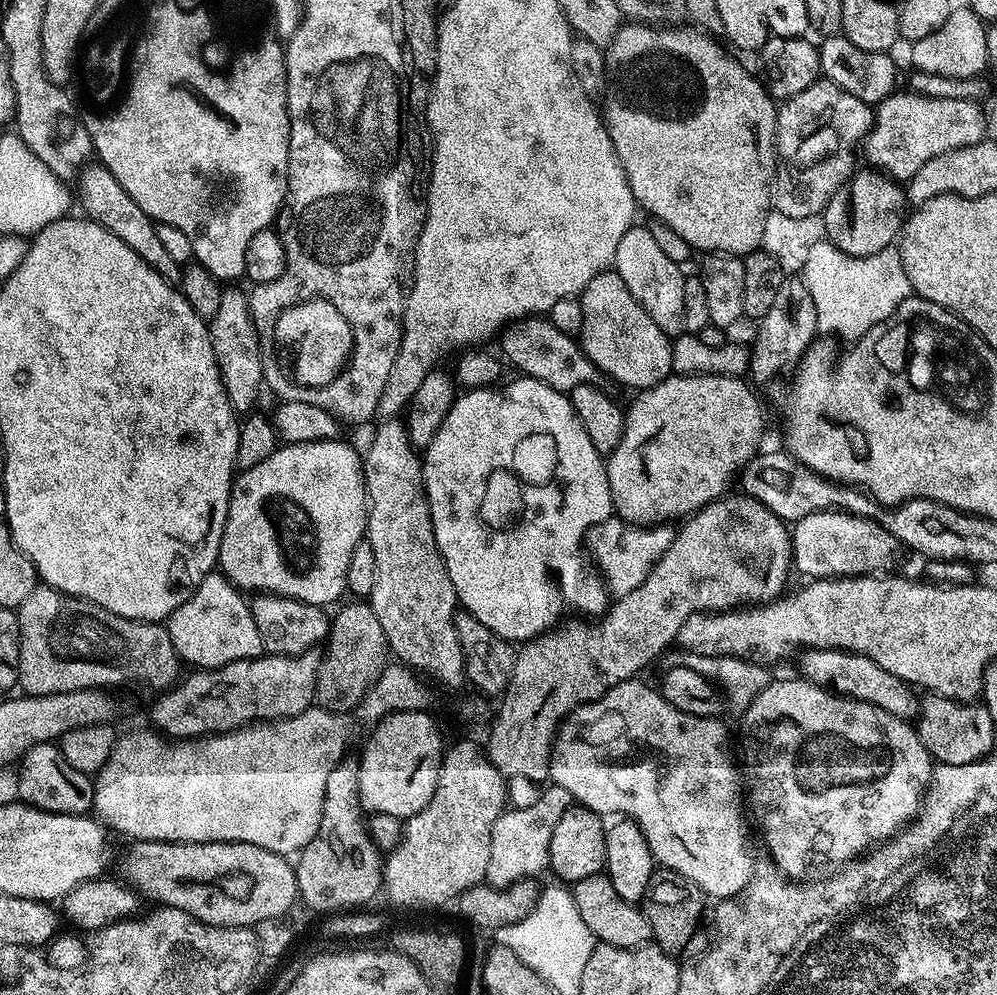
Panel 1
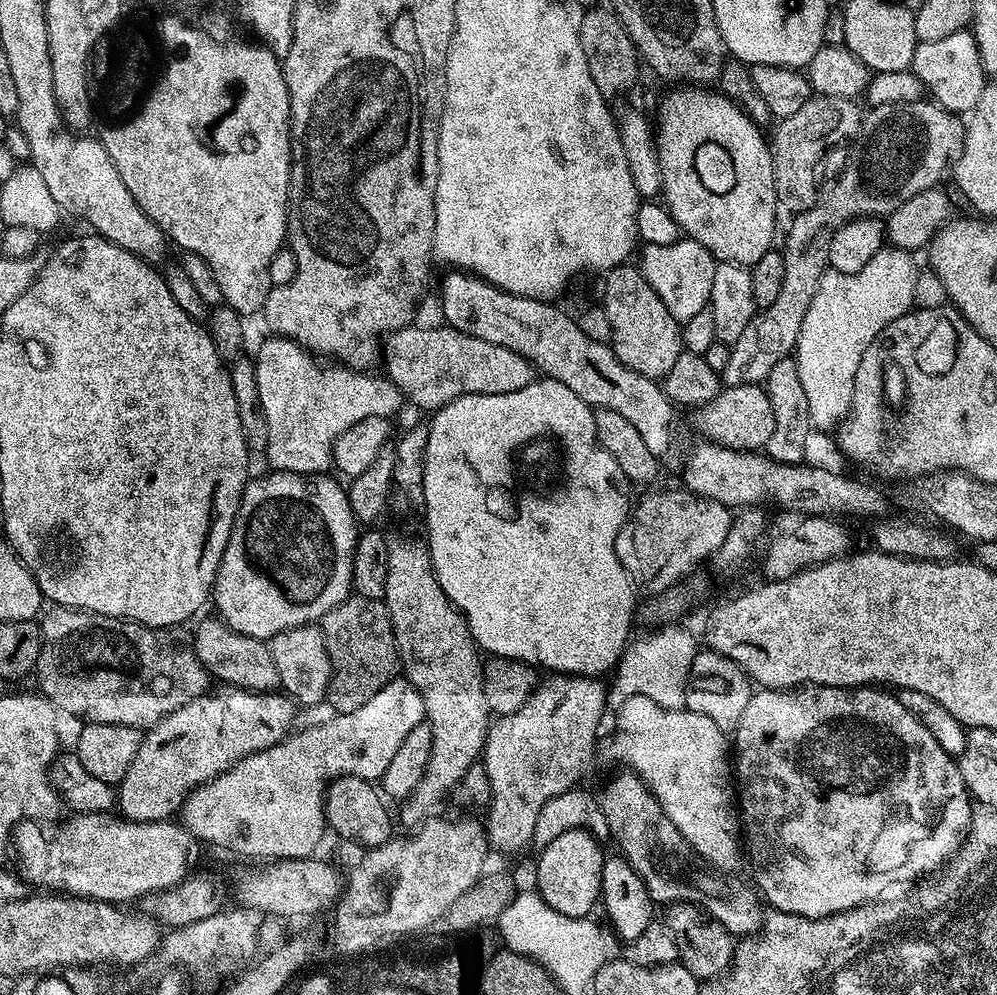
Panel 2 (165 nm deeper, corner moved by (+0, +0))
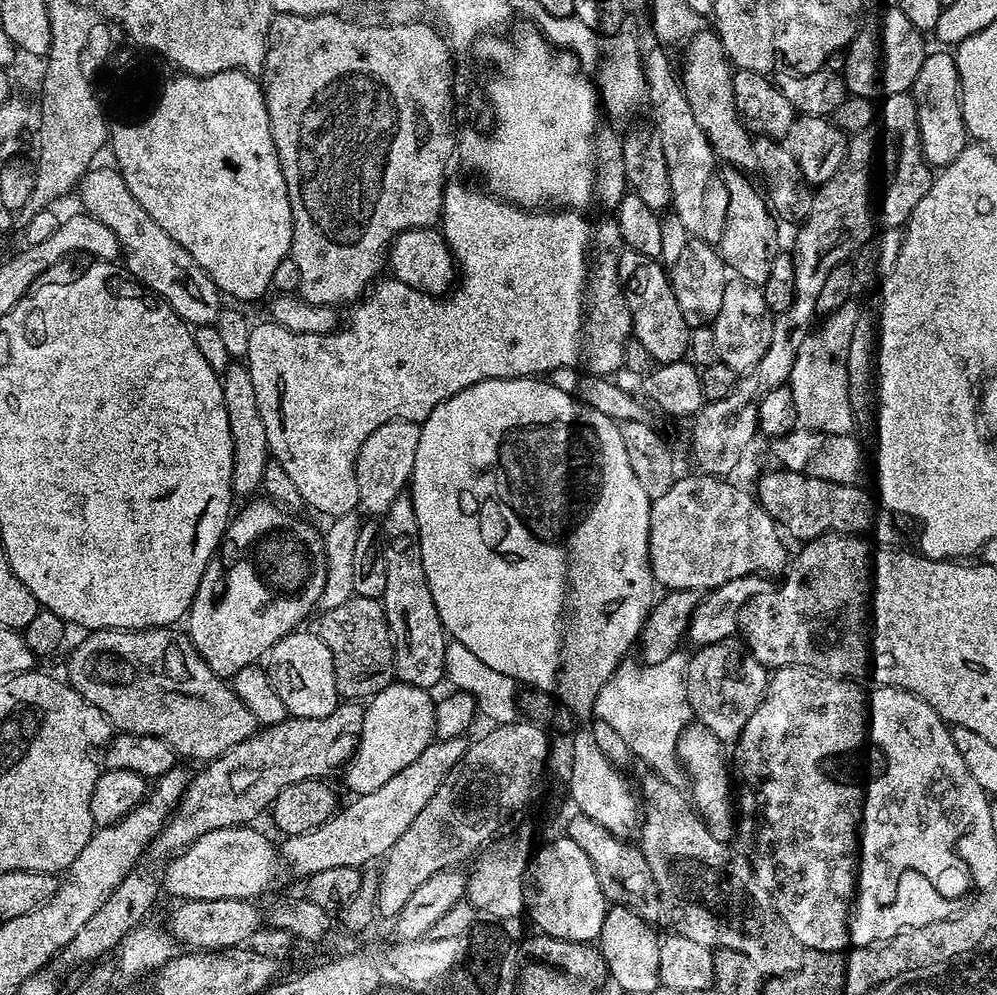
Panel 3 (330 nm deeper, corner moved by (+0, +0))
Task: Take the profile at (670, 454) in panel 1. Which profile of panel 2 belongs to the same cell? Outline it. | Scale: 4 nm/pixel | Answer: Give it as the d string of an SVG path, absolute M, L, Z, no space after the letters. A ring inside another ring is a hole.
M760 384L725 387L713 398L712 403L699 405L695 412L696 428L703 439L739 452L763 449L773 430L774 416L768 395Z

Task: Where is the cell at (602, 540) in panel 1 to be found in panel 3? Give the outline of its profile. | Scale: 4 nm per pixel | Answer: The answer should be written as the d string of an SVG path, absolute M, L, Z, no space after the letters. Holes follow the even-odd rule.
M681 475L672 483L666 494L652 500L648 530L648 553L652 578L661 589L695 588L711 590L730 582L730 578L755 576L757 574L783 573L790 563L790 551L784 545L785 537L776 521L760 505L751 491L727 484L718 476Z

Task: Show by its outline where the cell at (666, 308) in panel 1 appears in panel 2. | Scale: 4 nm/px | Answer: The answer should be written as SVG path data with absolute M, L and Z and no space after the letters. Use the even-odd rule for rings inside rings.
M681 238L670 246L644 244L639 252L639 272L654 290L654 294L658 294L662 306L666 306L666 310L677 322L689 320L694 314L707 309L717 261L712 259L711 254L701 244Z

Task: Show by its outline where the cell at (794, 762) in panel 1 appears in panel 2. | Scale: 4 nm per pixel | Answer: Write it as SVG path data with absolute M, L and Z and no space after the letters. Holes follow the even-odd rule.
M801 686L791 690L756 690L750 702L746 702L742 718L738 718L734 735L734 780L740 783L738 820L742 825L742 844L746 849L747 863L748 860L752 863L752 876L757 884L755 887L765 901L768 899L772 903L771 907L775 911L817 920L879 901L891 884L904 884L907 880L916 879L919 881L943 868L959 853L968 835L974 804L968 795L968 787L962 782L957 761L946 750L942 750L942 746L938 746L938 738L934 738L934 734L930 734L930 730L926 730L926 726L922 726L922 722L918 722L918 718L914 718L906 706L902 706L899 697L889 691L876 686Z

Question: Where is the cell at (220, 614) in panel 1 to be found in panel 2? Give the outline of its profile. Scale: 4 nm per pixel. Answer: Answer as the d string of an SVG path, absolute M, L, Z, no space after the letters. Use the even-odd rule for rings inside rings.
M219 618L202 621L196 628L196 637L190 641L190 647L209 677L216 679L217 676L221 685L248 688L251 692L267 692L280 688L278 672L273 666L265 641L238 634Z

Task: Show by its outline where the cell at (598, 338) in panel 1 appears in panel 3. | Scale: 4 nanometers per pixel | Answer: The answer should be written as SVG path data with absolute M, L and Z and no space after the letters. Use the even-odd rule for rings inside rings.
M624 250L621 251L618 262L618 278L630 310L632 336L635 340L644 345L656 364L669 364L685 359L690 329L686 318L682 318L678 298L674 298L672 282L664 264L646 254Z

